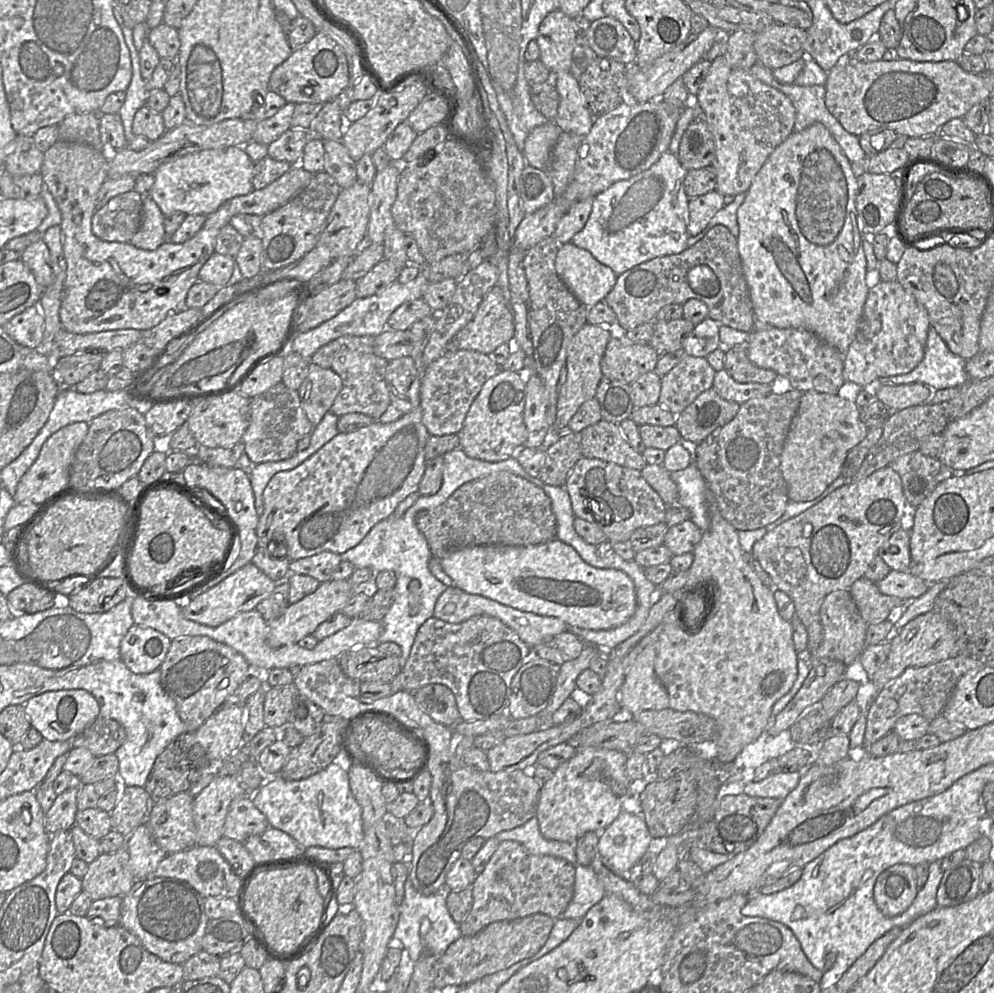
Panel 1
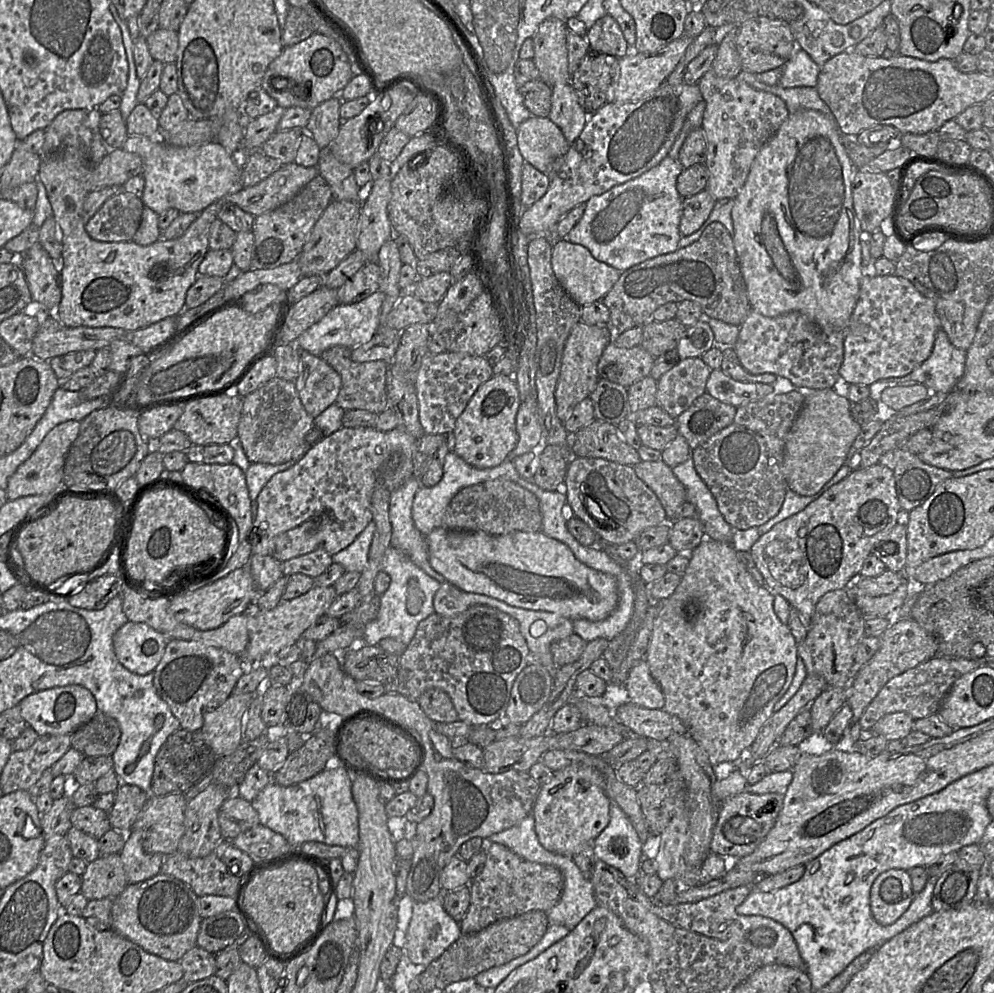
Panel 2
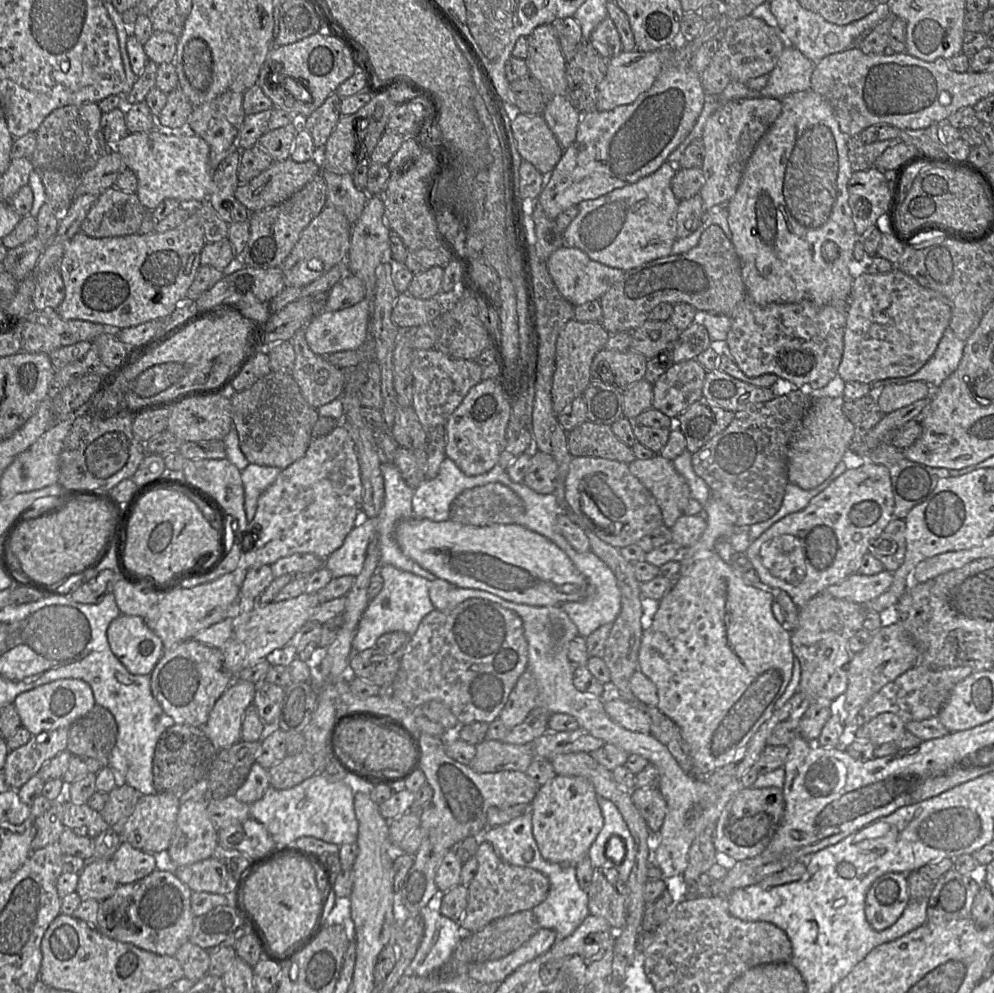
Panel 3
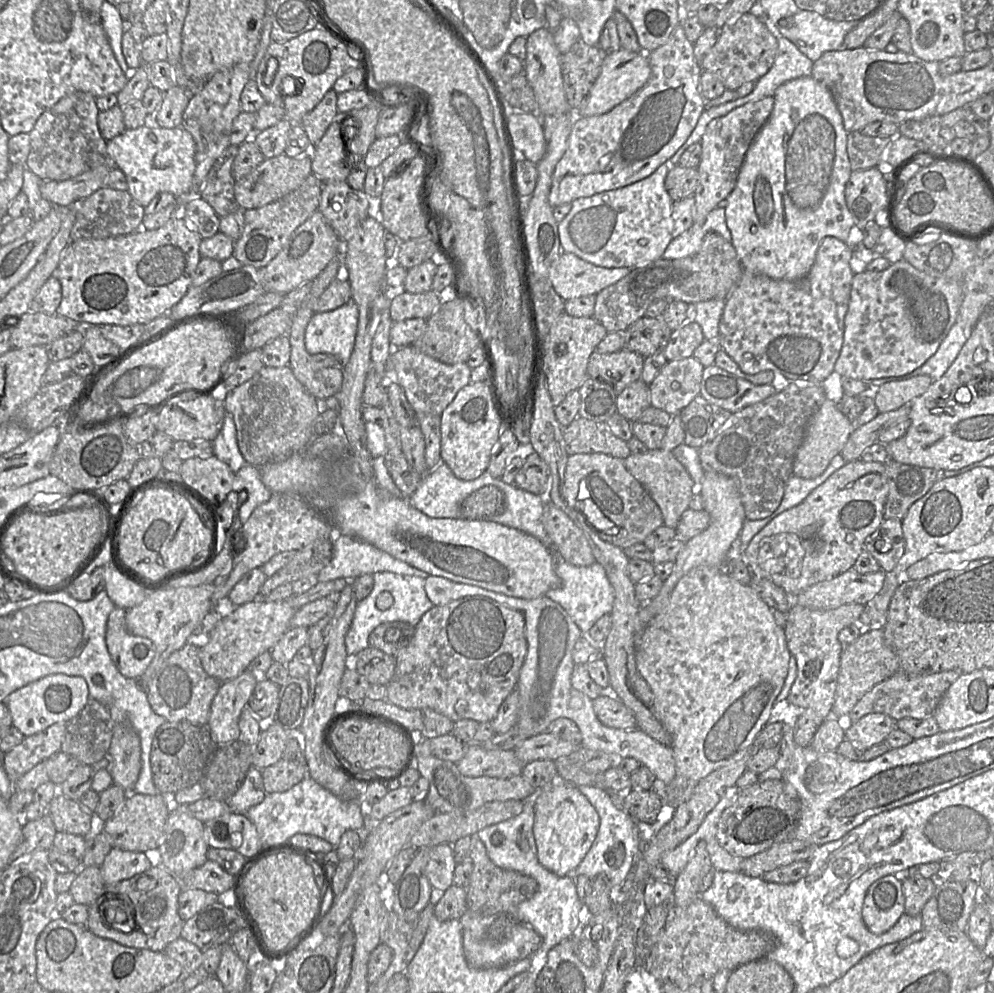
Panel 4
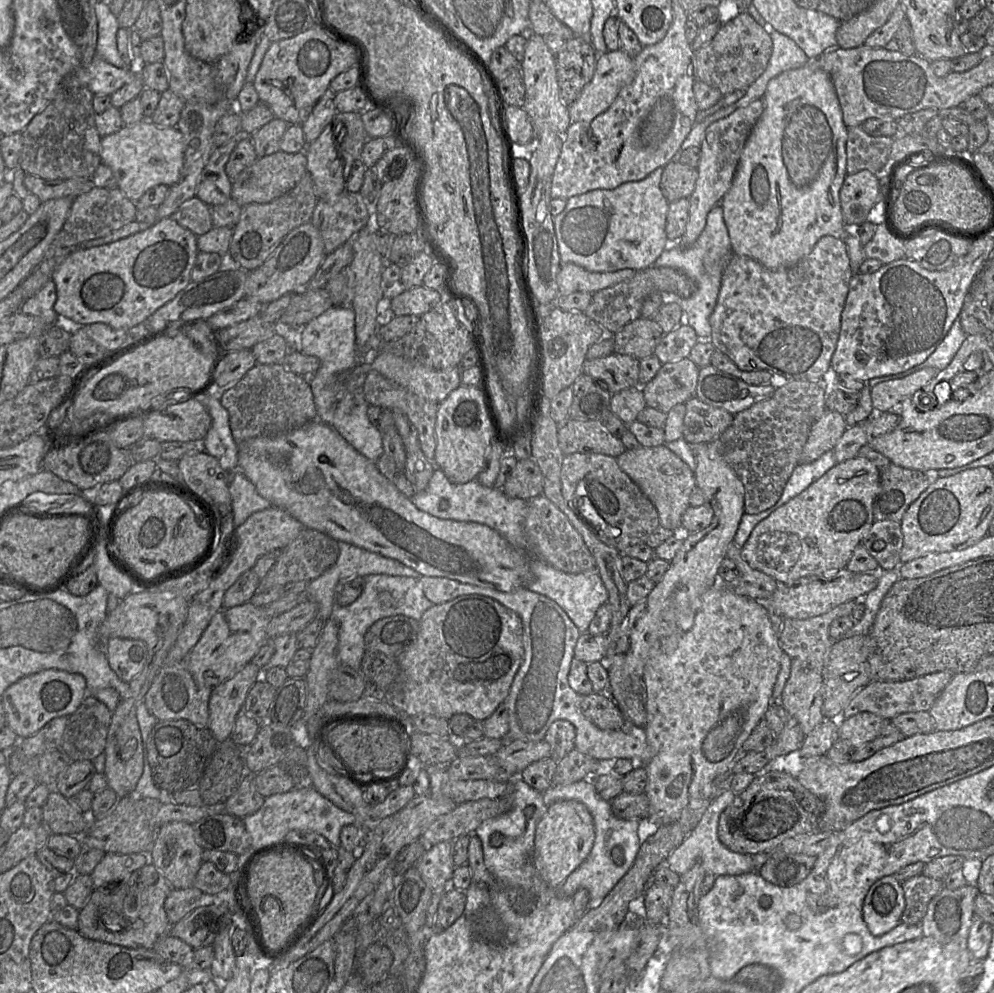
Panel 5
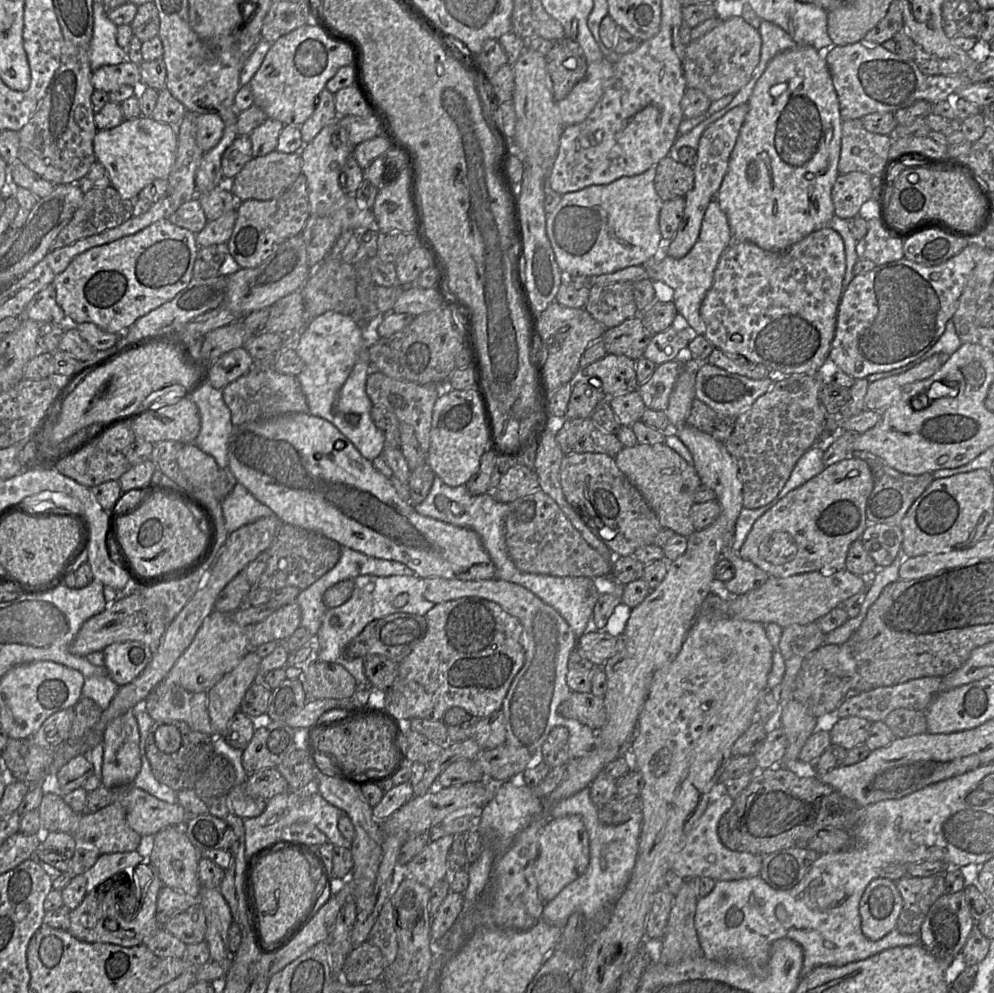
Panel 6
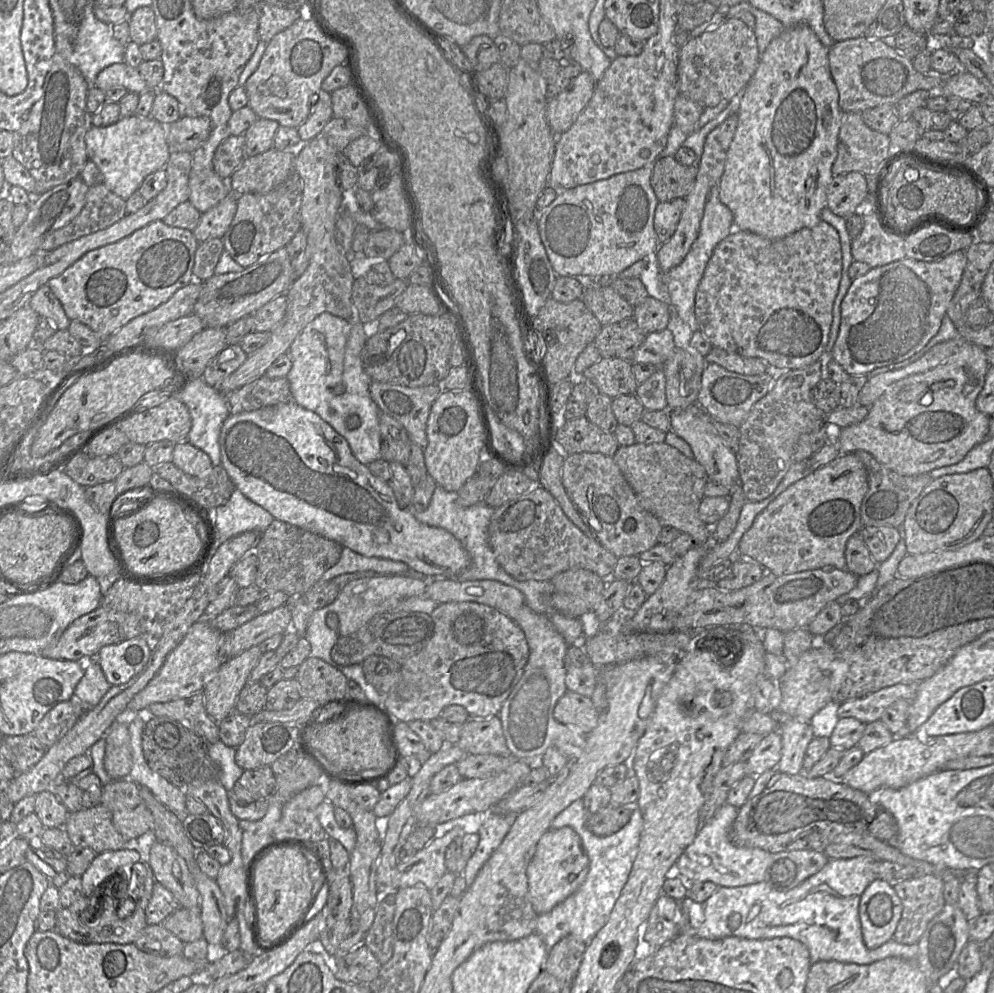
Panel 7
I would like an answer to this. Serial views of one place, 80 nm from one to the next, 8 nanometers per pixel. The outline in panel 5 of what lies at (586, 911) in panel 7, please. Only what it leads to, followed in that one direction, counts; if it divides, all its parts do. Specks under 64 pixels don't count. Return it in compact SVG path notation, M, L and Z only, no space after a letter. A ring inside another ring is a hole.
M590 779L566 786L552 786L543 792L543 801L546 807L561 800L575 800L587 807L594 822L595 840L588 857L561 884L558 893L565 897L573 897L579 889L584 888L589 893L588 909L595 909L601 905L605 897L629 871L637 857L640 849L639 820L617 818L612 812L610 802L597 794L594 782ZM615 847L620 847L624 854L624 863L620 866L616 865L612 859L612 850Z

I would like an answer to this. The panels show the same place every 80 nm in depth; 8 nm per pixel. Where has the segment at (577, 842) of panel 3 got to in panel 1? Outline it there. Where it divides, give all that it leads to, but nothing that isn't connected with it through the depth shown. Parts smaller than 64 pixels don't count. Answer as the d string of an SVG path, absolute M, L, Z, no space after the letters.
M576 747L575 755L554 770L553 777L541 787L536 809L541 834L548 840L575 844L585 833L601 832L609 827L623 809L637 811L639 786L636 786L626 774L628 757L628 753L618 750Z

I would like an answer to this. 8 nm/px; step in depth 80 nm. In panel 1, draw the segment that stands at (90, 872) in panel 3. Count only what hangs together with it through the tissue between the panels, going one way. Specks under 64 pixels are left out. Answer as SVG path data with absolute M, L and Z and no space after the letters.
M127 849L101 853L88 864L88 870L81 880L82 891L86 892L92 901L122 897L136 881L130 871Z

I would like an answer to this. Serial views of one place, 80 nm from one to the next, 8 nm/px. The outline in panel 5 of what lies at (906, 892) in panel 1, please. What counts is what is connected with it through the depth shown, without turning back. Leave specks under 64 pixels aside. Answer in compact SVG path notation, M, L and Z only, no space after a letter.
M893 875L877 880L862 906L863 920L873 936L881 936L901 923L905 909L902 885Z

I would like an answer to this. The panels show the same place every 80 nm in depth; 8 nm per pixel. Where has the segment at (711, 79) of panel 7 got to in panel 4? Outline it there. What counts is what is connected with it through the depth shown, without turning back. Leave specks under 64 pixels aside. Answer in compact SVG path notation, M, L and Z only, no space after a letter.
M751 13L725 24L718 31L718 39L701 61L702 71L715 74L727 90L737 90L747 82L757 82L773 66L778 52L777 37L769 27Z

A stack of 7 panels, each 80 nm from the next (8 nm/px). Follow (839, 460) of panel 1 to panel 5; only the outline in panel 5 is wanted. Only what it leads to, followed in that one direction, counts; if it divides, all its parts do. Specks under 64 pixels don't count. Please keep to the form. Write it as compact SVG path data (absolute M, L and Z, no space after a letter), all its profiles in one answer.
M826 409L811 428L798 464L811 463L825 452L832 451L847 427L845 416Z

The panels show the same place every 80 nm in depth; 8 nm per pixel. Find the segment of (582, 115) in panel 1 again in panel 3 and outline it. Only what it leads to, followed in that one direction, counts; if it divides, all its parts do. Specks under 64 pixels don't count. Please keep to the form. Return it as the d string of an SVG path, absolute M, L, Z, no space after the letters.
M556 95L547 99L541 115L560 147L566 150L576 138L582 113L571 105L566 95Z

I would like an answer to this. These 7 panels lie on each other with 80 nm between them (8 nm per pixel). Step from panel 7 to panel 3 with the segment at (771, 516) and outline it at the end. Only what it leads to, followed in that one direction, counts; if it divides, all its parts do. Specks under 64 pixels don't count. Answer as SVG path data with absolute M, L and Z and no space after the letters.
M861 459L855 467L847 469L813 497L805 508L771 525L750 543L745 554L763 585L770 590L784 591L801 608L828 586L858 572L861 560L868 552L869 541L879 536L894 518L893 509L894 496L889 470L884 465Z

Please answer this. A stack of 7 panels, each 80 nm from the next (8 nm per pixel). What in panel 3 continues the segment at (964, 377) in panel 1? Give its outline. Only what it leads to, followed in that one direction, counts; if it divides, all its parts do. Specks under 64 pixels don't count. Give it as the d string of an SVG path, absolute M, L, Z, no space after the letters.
M947 328L934 354L916 373L906 377L888 378L889 385L904 384L912 381L922 381L939 387L958 367L966 342L956 337L951 328Z

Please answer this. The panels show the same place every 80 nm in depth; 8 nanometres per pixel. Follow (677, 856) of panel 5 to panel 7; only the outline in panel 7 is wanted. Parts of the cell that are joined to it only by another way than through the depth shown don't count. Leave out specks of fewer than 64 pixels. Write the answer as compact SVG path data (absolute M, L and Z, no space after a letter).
M725 803L713 818L699 829L693 842L676 862L681 878L687 882L711 881L718 887L738 887L764 881L771 853L759 848L736 847L728 838L737 811L737 808Z

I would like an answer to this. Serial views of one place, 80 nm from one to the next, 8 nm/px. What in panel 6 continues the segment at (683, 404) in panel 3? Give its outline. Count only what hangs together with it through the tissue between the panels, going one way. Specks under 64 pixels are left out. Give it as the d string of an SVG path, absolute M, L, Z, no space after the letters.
M673 360L657 365L652 376L639 384L639 392L646 408L666 411L674 384L681 372L682 360Z

